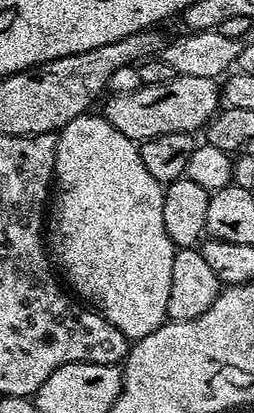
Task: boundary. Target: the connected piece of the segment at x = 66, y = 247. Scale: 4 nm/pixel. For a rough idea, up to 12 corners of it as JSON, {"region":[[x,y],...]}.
{"region":[[102,115],[56,138],[46,248],[129,339],[168,317],[165,186]]}

